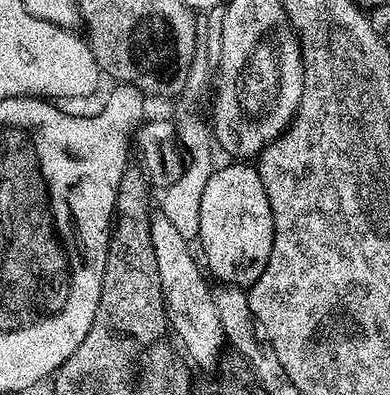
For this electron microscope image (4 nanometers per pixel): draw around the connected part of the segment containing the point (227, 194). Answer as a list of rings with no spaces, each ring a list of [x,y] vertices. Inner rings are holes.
[[[226,163],[230,164],[210,172],[204,194],[200,194],[200,230],[196,240],[202,243],[205,267],[215,281],[223,280],[221,283],[226,286],[249,286],[264,274],[264,266],[272,254],[272,206],[268,206],[264,182],[260,182],[253,163]]]

